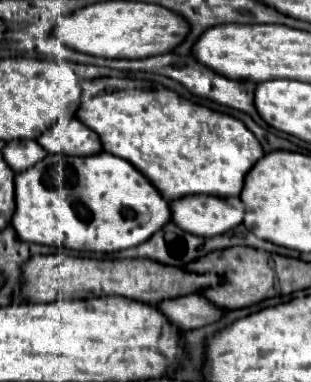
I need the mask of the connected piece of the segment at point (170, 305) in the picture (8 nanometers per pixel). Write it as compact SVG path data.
M189 294L173 300L163 300L157 304L157 310L177 328L177 330L191 330L201 328L205 324L215 322L223 316L223 310L213 308L203 296Z

